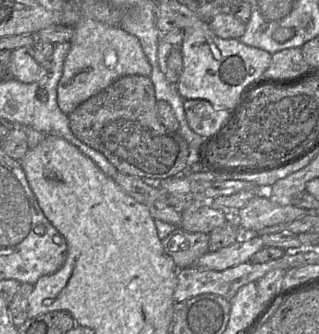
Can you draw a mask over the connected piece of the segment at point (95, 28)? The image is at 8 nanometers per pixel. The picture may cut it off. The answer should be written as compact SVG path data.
M92 19L73 27L70 51L64 61L62 76L57 85L57 104L66 115L90 97L127 75L150 76L152 67L140 41L119 26L109 26Z

